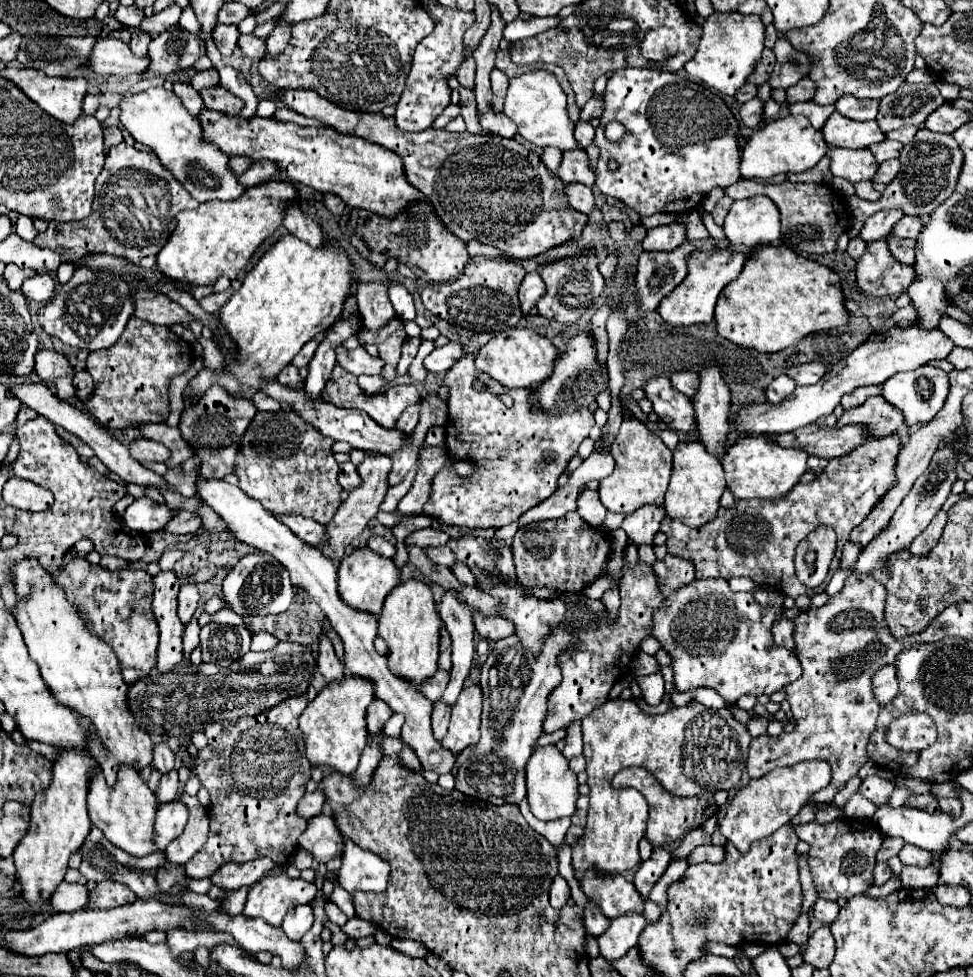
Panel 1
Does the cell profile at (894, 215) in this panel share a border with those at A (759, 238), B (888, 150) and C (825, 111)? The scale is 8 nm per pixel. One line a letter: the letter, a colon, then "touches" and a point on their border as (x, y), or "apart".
A: apart
B: apart
C: apart

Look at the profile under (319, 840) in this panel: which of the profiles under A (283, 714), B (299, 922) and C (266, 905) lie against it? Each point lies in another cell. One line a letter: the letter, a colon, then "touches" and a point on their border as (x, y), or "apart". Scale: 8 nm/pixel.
A: touches (301, 833)
B: apart
C: apart

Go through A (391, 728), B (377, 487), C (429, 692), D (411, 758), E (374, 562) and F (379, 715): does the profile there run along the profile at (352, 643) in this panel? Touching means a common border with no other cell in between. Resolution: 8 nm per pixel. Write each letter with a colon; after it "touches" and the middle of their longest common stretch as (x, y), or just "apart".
A: touches (403, 723)
B: touches (326, 556)
C: touches (425, 696)
D: touches (417, 755)
E: touches (345, 601)
F: touches (386, 703)

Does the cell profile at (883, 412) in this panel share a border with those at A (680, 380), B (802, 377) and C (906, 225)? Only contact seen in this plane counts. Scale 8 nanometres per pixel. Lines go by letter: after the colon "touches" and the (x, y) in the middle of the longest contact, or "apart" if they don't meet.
A: apart
B: apart
C: apart

